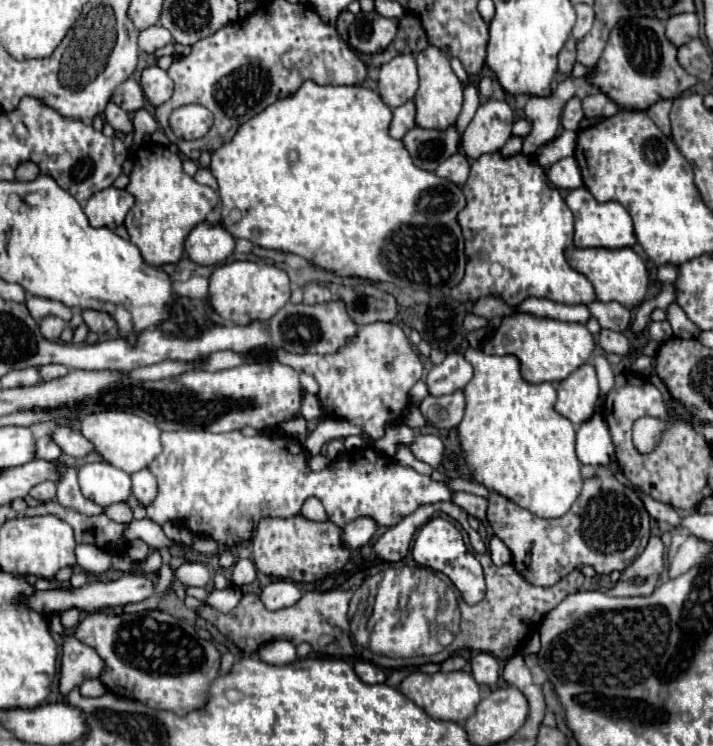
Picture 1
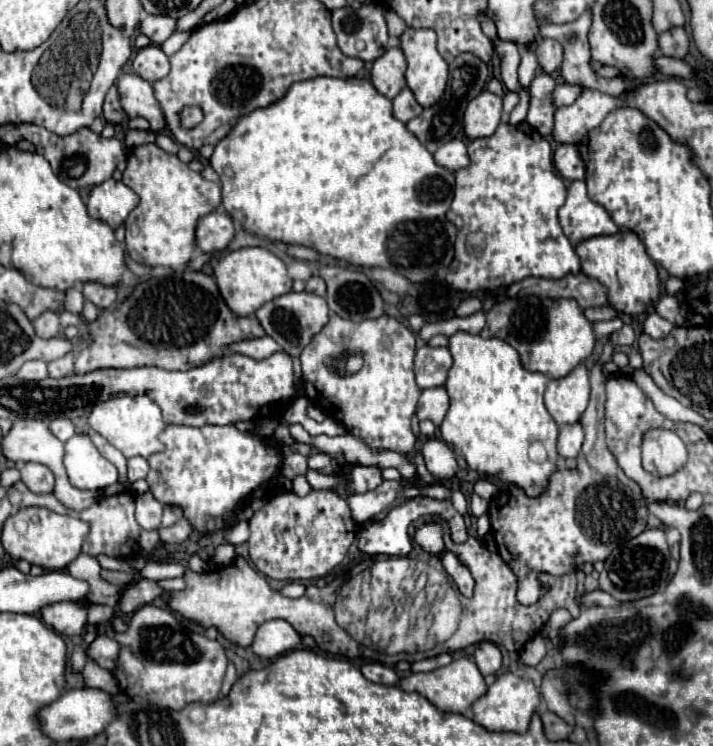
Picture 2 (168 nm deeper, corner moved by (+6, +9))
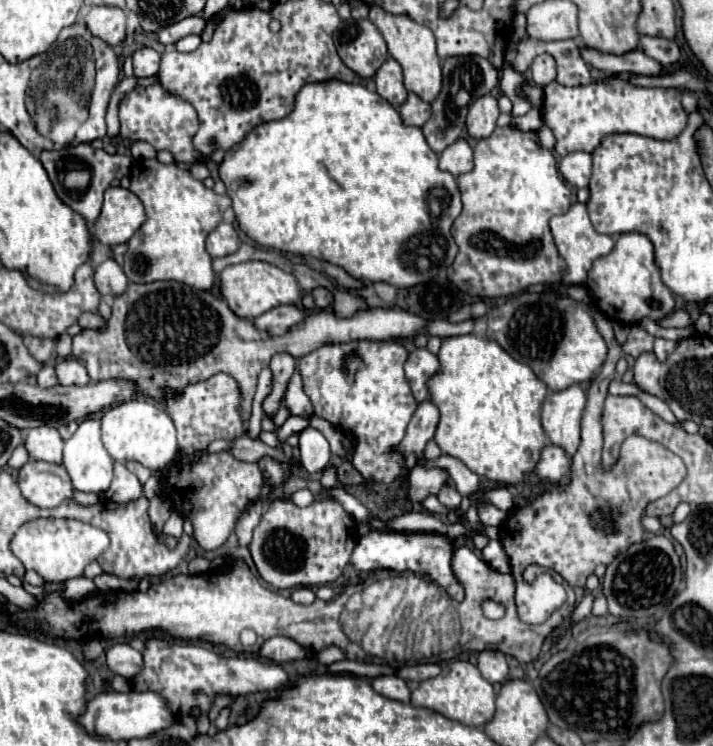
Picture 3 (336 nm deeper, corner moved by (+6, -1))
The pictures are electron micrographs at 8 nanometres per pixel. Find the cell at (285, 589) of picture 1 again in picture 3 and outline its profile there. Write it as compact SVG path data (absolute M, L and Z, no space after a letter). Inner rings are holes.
M298 588L292 592L290 596L294 602L300 602L300 604L312 604L316 600L316 594L310 590L310 588Z

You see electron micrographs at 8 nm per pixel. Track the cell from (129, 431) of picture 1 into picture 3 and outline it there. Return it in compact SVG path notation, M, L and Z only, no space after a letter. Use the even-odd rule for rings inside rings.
M132 398L130 402L122 402L118 406L112 406L108 412L104 412L102 442L114 460L118 462L136 460L144 464L146 468L150 468L152 472L160 472L180 452L172 418L166 414L166 410L158 402L148 398Z

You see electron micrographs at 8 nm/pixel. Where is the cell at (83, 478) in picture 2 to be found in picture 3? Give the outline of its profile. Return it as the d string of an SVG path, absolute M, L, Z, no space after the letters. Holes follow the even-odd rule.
M86 418L78 424L78 430L64 444L64 466L70 474L70 480L72 480L76 490L94 492L94 494L100 494L100 492L108 490L108 486L112 482L112 476L114 476L114 460L106 452L104 444L100 440L100 420Z

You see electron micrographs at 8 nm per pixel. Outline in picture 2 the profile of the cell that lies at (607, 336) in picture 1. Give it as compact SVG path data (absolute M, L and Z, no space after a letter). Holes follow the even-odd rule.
M624 324L620 330L616 330L616 332L610 334L610 340L612 340L612 344L618 344L618 346L632 344L636 340L636 334L634 334L634 330L632 330L630 324Z

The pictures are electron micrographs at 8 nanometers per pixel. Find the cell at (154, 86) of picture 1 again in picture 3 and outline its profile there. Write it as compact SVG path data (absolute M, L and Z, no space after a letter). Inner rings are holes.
M140 48L132 54L132 64L134 64L134 76L146 78L158 74L160 68L160 54L154 48Z

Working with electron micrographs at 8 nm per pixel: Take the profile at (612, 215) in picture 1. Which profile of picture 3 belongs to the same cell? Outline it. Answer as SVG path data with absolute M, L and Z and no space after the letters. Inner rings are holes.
M576 202L574 206L570 206L570 210L566 214L554 216L550 220L550 228L552 228L552 236L554 236L554 242L556 242L558 254L560 254L560 258L566 264L566 274L562 276L562 282L566 282L566 284L584 282L586 276L588 276L588 270L594 264L594 260L610 254L610 250L614 248L614 242L612 242L610 236L598 234L592 228L588 212L586 212L586 204L580 204L580 202Z

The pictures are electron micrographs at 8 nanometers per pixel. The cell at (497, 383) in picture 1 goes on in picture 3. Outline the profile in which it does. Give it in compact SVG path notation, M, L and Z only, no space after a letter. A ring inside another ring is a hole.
M474 334L444 338L438 360L440 370L430 378L428 390L430 402L440 410L434 440L442 454L458 458L472 472L492 482L524 482L546 440L540 424L546 384L530 366L506 354L498 342Z

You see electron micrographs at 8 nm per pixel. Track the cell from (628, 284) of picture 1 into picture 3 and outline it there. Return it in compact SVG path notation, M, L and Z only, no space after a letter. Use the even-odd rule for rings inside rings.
M638 232L620 234L612 252L594 262L586 288L592 294L596 306L612 320L624 324L638 324L642 318L660 320L674 312L674 294L664 286L660 278L660 268L654 262L654 246L650 238Z

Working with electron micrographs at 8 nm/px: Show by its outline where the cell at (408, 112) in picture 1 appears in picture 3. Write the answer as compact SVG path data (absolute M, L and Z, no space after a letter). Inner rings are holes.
M408 94L408 100L400 106L400 114L404 124L422 126L430 118L432 110L428 102L422 102L422 98L418 98L416 94Z

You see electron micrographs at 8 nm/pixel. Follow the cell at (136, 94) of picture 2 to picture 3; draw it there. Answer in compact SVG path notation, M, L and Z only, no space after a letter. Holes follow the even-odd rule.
M160 84L136 88L130 94L126 94L120 102L120 124L122 138L128 138L130 142L144 140L152 144L156 150L168 150L178 162L194 164L204 158L192 144L192 138L198 132L198 116L194 106L182 100L180 96L170 94Z

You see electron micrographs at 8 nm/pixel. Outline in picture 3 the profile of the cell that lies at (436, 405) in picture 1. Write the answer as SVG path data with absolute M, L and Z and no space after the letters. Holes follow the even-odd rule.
M430 400L418 404L418 408L408 424L402 446L394 448L404 458L404 470L412 470L424 458L424 448L434 438L438 418L440 418L440 412Z

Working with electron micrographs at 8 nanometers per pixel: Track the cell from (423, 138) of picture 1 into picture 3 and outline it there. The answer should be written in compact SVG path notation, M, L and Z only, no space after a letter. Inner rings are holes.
M472 54L472 56L452 56L452 58L442 60L442 90L440 90L438 98L432 102L430 120L422 126L424 136L434 152L440 154L446 146L450 146L452 142L456 142L460 138L470 102L474 102L476 98L480 98L484 94L490 94L490 90L494 86L498 86L498 80L500 80L498 70L494 66L490 66L490 60L486 60L482 56Z

